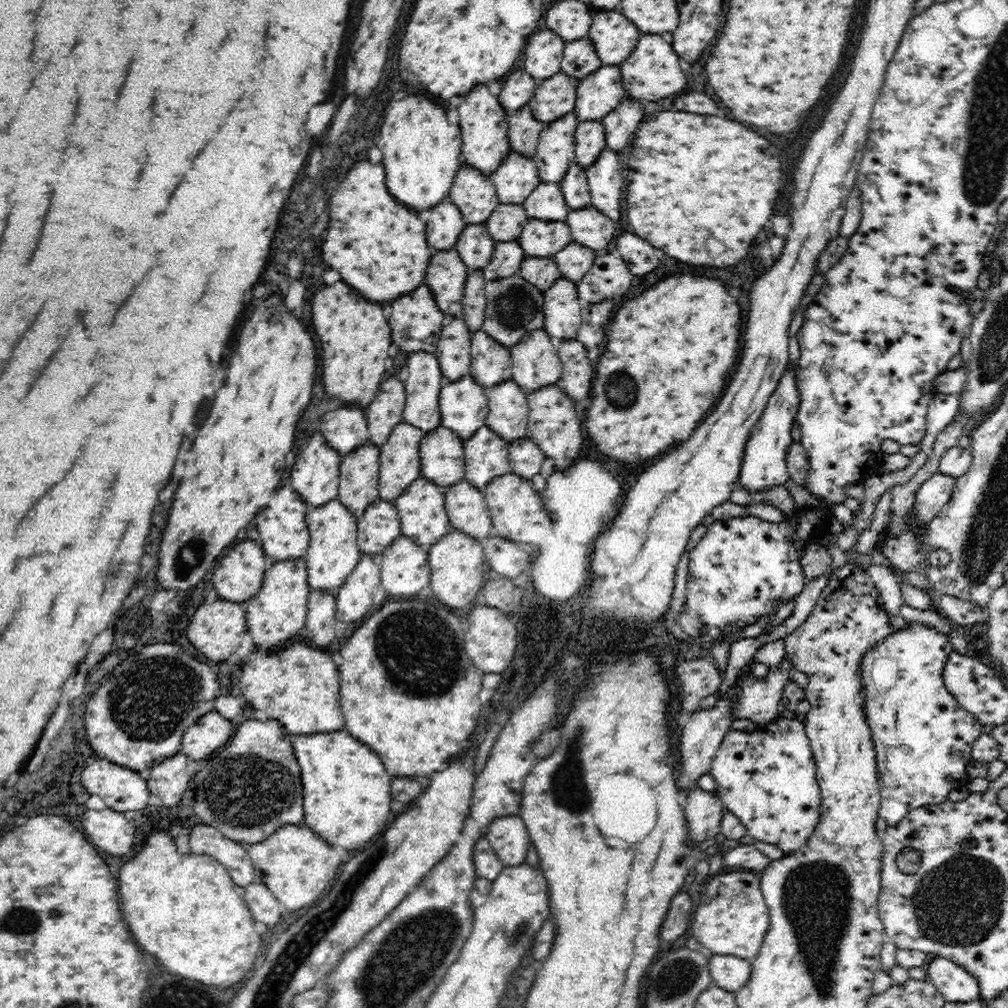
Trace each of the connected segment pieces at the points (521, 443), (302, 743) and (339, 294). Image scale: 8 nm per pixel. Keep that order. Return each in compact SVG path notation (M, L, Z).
M524 436L511 440L508 450L511 472L531 480L541 471L542 461L546 455L530 437Z
M344 729L292 735L301 767L304 823L340 851L367 846L388 824L392 814L390 774L382 758Z
M344 280L320 290L312 300L312 320L316 337L322 343L323 381L327 394L339 396L342 405L358 403L366 408L374 398L378 385L387 375L385 362L392 346L392 331L385 315L385 306L371 302Z

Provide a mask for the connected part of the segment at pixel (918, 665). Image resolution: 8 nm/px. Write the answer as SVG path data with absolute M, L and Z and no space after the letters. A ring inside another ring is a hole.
M907 621L907 625L901 629L892 631L889 635L886 635L878 643L873 644L868 651L862 655L859 660L859 678L861 678L861 693L863 694L862 710L865 716L865 721L871 730L871 737L874 743L876 753L876 763L878 766L878 777L881 782L881 804L879 809L879 816L886 819L889 826L898 824L899 820L902 820L912 810L927 806L938 805L948 801L948 796L951 791L958 790L962 786L967 786L969 780L968 766L974 763L972 758L972 746L978 736L982 734L982 728L984 725L974 716L972 716L960 703L958 699L954 697L954 694L950 692L950 689L946 687L946 681L944 681L944 670L946 670L946 662L950 660L954 650L954 643L950 640L950 635L946 635L944 631L936 629L936 627L930 627L922 621Z

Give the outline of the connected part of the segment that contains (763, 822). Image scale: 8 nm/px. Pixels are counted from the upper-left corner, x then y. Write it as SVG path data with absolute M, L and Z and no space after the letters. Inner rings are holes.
M778 717L774 722L761 725L752 732L740 731L735 727L731 728L723 736L716 756L713 758L709 774L712 775L716 782L716 790L714 791L714 794L720 798L720 801L722 801L729 812L732 812L732 814L738 817L738 820L744 824L747 835L752 837L755 841L769 843L771 845L773 844L778 850L783 852L783 856L788 856L794 854L794 852L804 845L810 839L810 836L812 836L812 832L814 832L814 828L816 828L816 823L819 819L822 800L817 780L817 765L815 764L815 758L811 751L811 744L806 734L805 725L802 722L795 718L787 719L785 717Z

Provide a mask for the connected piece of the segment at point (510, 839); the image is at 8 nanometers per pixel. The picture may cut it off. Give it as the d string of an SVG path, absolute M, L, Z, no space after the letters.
M500 817L492 822L487 840L506 867L526 862L531 838L525 822L519 817Z

